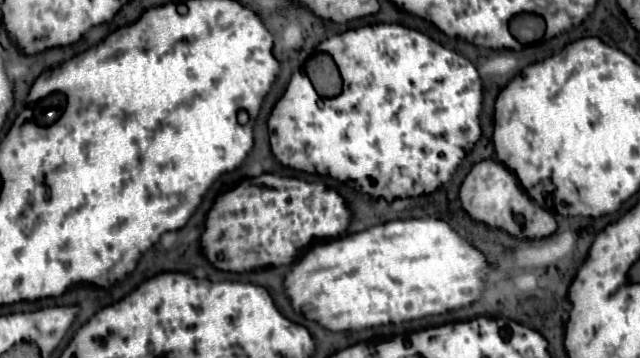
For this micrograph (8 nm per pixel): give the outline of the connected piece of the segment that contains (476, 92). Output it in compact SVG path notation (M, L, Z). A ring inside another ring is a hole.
M372 24L372 26L358 28L358 30L348 30L344 34L328 38L326 42L320 44L320 48L324 52L328 52L330 56L334 56L334 62L340 68L340 74L344 80L342 94L336 98L320 98L316 94L314 86L310 84L308 76L302 70L296 70L290 78L290 84L288 84L284 96L276 102L276 106L270 114L270 120L268 120L270 146L272 146L272 154L276 156L276 160L282 166L292 168L292 170L320 174L320 176L332 176L340 182L350 182L358 192L368 194L372 198L384 198L386 202L394 200L396 196L402 196L402 194L406 198L418 198L424 194L432 194L438 188L442 188L446 182L450 182L450 178L452 178L454 170L460 166L462 158L474 148L476 140L480 138L480 118L478 116L480 116L480 104L482 104L482 82L480 82L480 76L478 76L476 68L472 66L472 62L466 60L464 56L436 44L426 34L398 26L398 24Z

